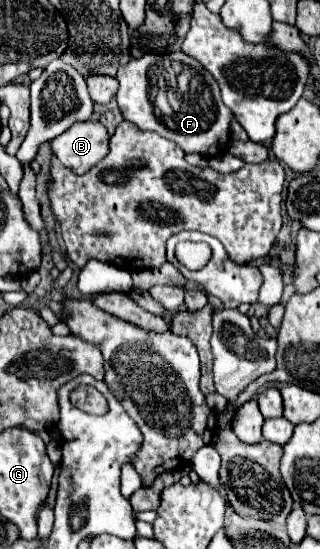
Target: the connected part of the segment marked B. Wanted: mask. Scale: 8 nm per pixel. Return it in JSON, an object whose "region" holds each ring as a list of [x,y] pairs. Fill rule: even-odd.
{"region":[[[92,120],[76,122],[52,140],[52,152],[74,174],[84,174],[110,152],[108,140],[110,136],[104,124]]]}

